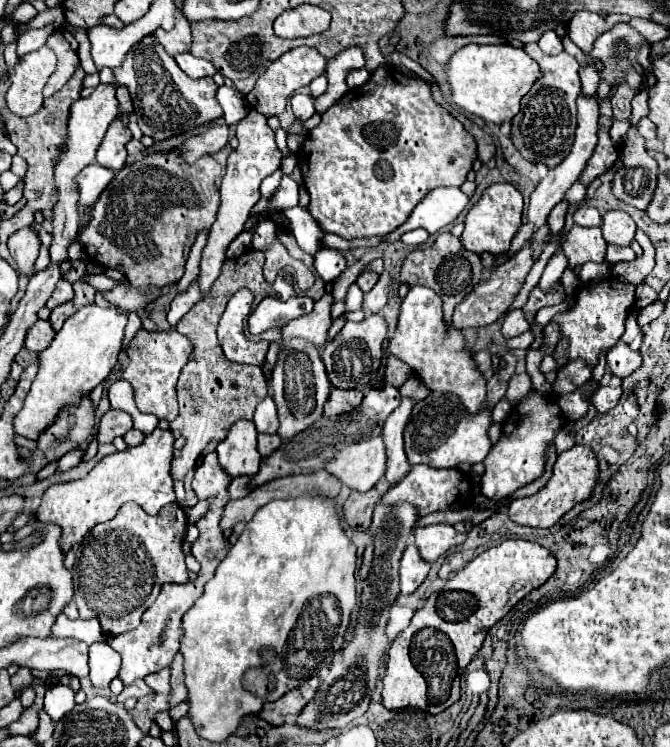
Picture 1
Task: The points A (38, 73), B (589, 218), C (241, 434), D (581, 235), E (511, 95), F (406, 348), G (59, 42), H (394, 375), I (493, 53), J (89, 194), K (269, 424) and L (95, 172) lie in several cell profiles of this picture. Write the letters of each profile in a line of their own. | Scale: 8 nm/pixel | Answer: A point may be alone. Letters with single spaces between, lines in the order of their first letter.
A
B
C
D
E I
F
G
H
J L
K

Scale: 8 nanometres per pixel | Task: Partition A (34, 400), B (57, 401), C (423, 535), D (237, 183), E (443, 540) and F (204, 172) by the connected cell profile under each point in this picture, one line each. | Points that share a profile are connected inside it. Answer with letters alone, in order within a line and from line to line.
A B
C E
D
F

